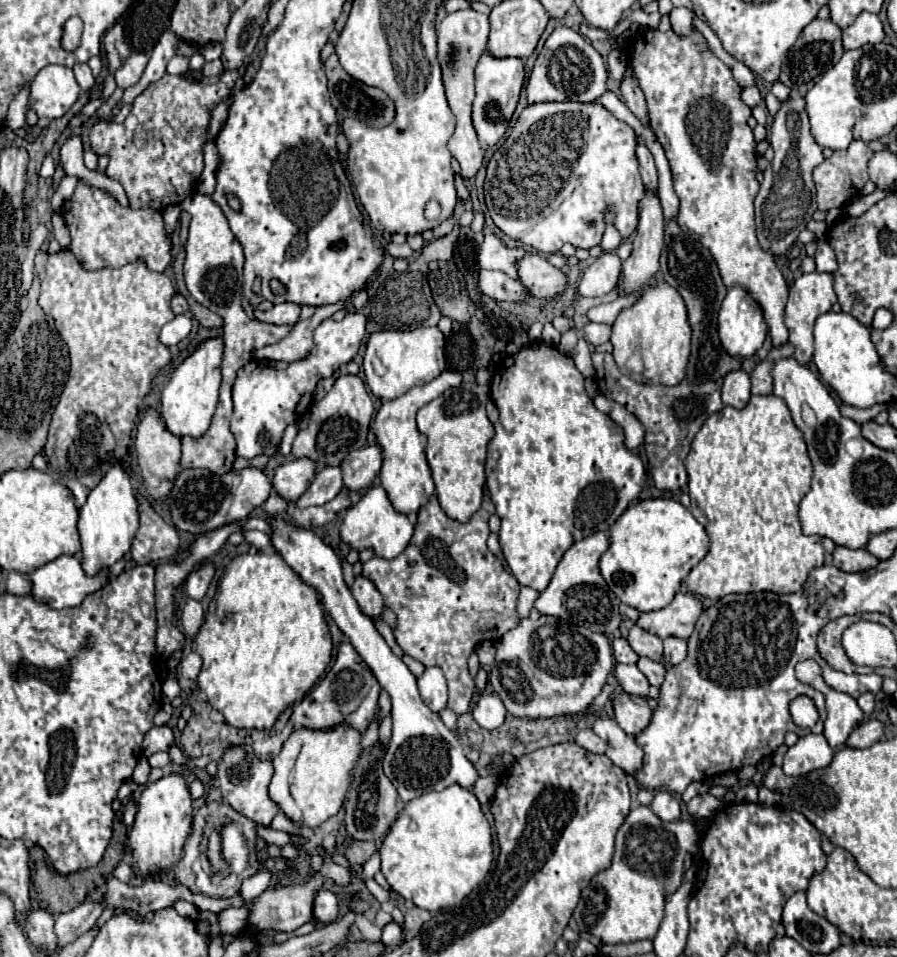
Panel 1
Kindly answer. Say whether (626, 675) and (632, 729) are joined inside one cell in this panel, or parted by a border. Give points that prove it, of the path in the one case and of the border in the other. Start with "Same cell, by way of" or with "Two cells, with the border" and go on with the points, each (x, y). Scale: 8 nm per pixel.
Two cells, with the border (622, 690), (630, 694), (642, 696), (642, 698), (647, 699)

